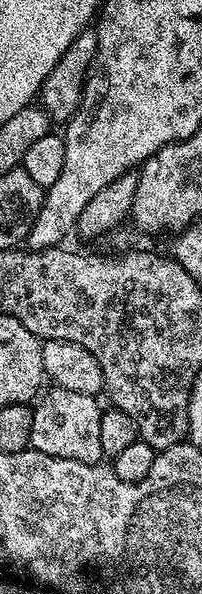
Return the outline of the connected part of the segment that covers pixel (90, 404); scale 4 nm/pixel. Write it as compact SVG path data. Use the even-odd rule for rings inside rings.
M59 387L48 391L37 400L38 407L33 408L30 447L52 457L71 459L80 463L101 464L104 459L100 449L100 417L103 408L98 407L99 400L93 395L72 393Z

